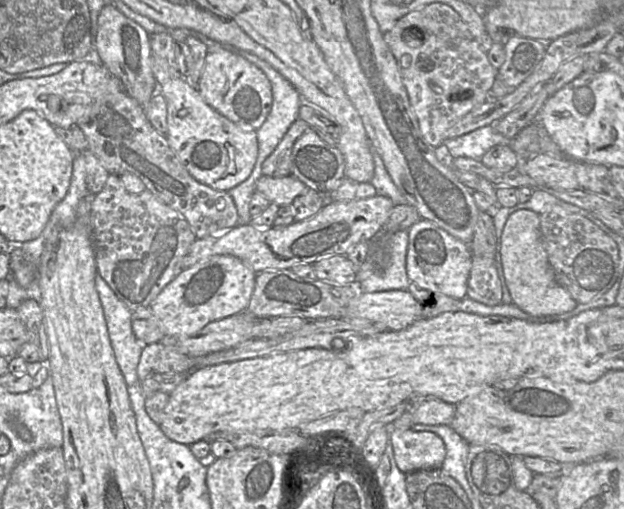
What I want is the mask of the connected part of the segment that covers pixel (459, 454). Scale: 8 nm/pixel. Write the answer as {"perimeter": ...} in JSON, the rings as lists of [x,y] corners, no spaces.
{"perimeter":[[[413,424],[410,428],[416,432],[432,432],[444,442],[446,456],[440,470],[455,479],[463,488],[469,489],[465,464],[470,444],[466,442],[450,425]]]}

